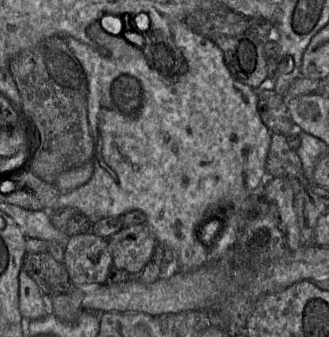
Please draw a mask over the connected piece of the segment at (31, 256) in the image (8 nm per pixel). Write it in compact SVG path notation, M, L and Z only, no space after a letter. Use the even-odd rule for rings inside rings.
M26 252L22 269L35 281L46 298L72 290L65 265L57 262L48 252Z

